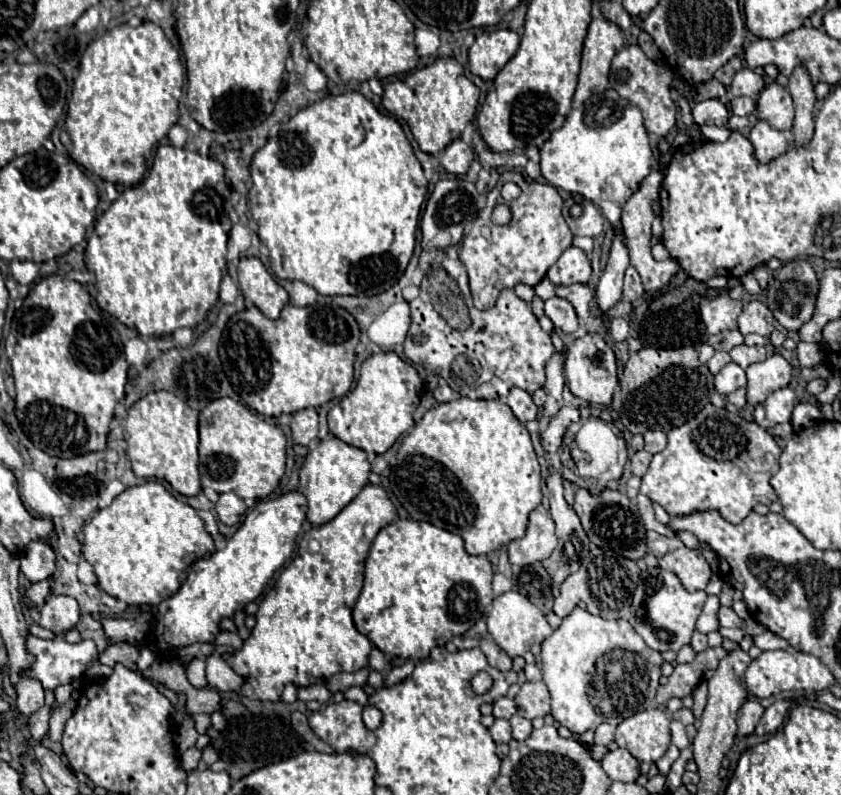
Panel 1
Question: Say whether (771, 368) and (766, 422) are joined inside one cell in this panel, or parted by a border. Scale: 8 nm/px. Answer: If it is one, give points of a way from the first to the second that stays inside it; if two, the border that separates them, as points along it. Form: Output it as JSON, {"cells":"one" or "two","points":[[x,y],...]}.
{"cells":"two","points":[[752,408],[763,404],[773,392],[791,385]]}

